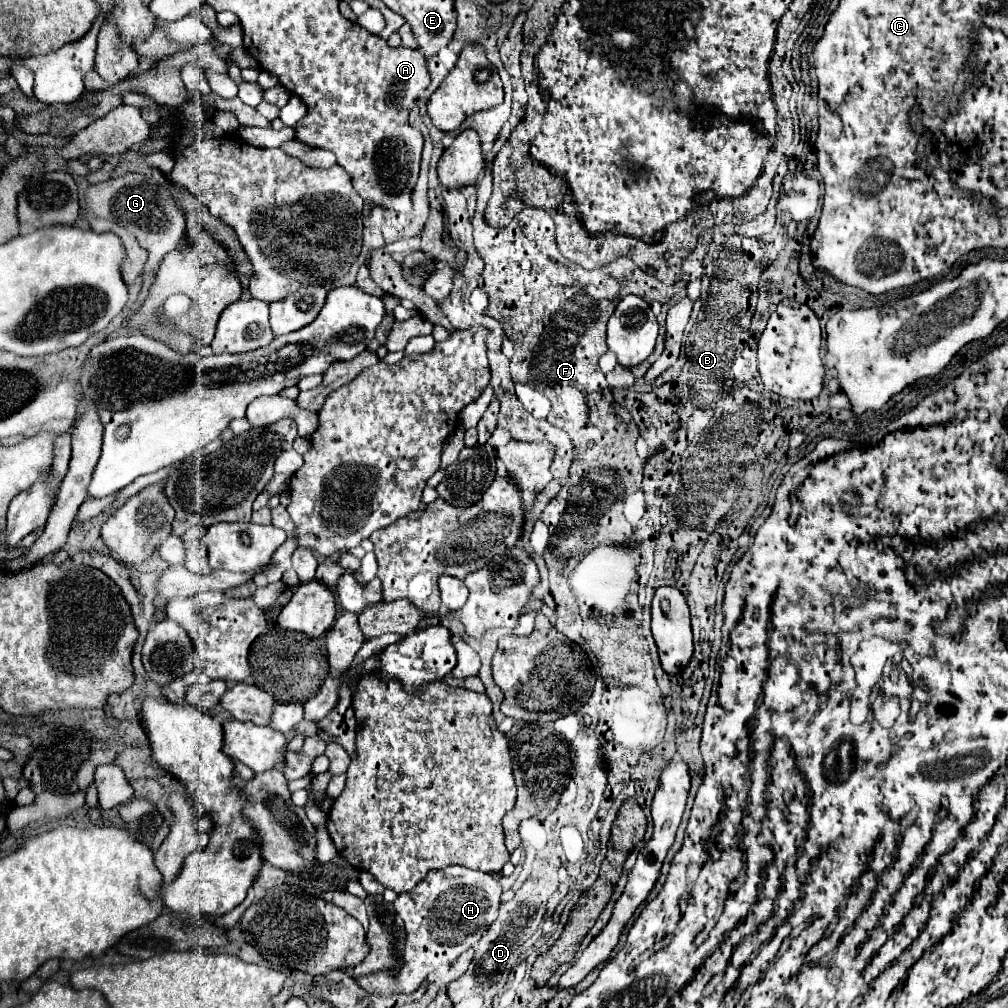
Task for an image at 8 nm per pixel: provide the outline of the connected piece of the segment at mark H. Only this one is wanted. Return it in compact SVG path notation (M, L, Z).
M450 866L430 872L414 890L402 892L394 900L394 908L406 924L406 952L402 970L368 974L364 978L356 978L356 982L368 992L384 996L394 992L414 992L430 972L444 964L456 962L462 952L472 948L482 938L488 926L498 918L500 894L502 888L498 880L478 870Z

